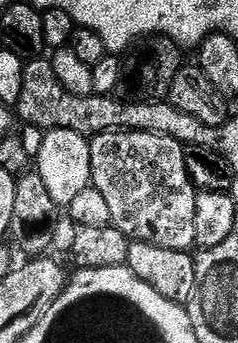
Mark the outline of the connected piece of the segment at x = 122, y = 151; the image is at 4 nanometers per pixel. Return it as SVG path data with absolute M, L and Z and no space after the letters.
M118 129L90 138L91 184L109 206L111 222L132 241L169 247L169 251L195 249L197 192L185 167L185 147L160 133Z

